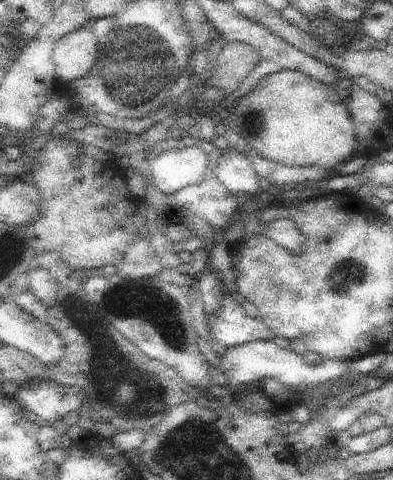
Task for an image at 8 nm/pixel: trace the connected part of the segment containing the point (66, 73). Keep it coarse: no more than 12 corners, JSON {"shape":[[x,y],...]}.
{"shape":[[90,25],[57,42],[59,80],[83,78],[99,48]]}

